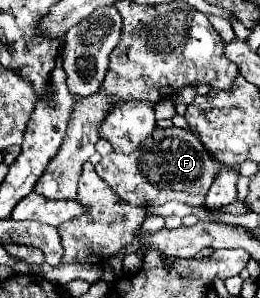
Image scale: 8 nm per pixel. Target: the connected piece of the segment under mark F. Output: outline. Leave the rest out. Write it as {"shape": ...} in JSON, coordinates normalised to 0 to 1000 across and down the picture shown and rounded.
{"shape":[[[604,423],[512,517],[481,523],[427,510],[373,550],[381,597],[412,611],[412,624],[458,658],[458,671],[542,698],[619,691],[658,671],[704,678],[735,698],[781,698],[781,658],[796,658],[796,638],[842,570],[850,557],[804,523],[788,490],[719,436],[673,423]]]}

